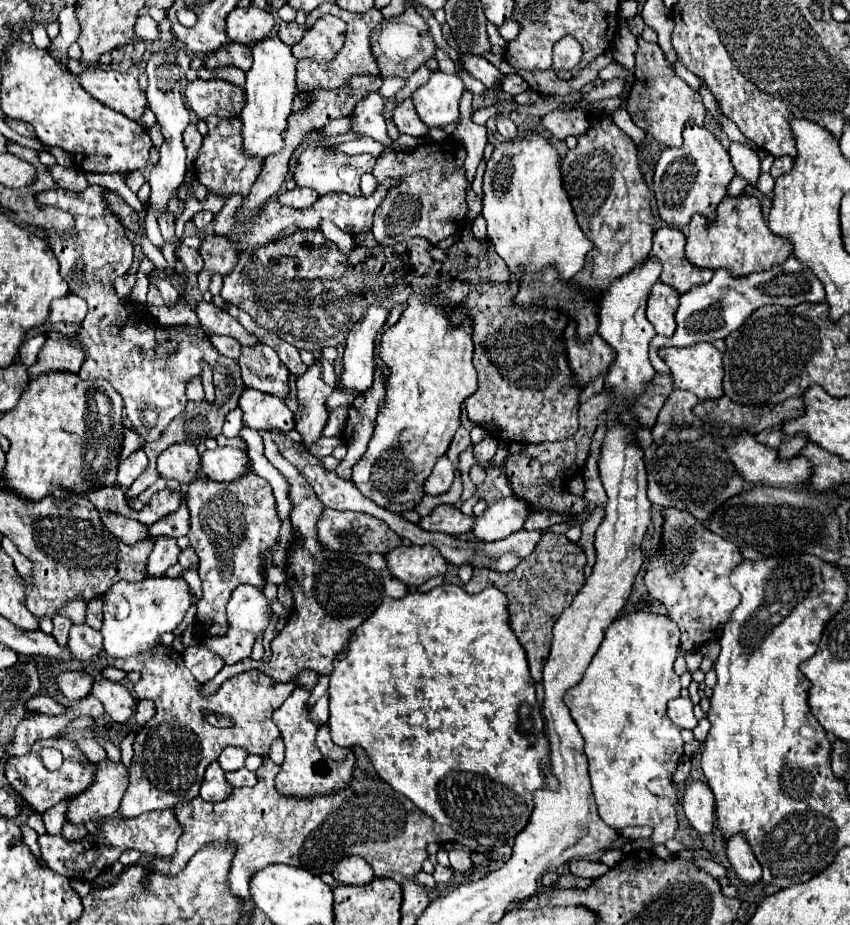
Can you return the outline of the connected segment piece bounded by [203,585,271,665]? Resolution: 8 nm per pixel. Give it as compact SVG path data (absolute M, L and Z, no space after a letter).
M239 585L233 591L233 595L231 595L231 599L227 603L227 619L229 619L227 637L223 637L223 639L203 639L203 645L207 649L215 651L217 655L221 655L221 659L227 665L233 665L233 663L237 663L237 661L251 655L255 637L257 637L257 633L265 631L265 627L269 625L269 617L271 617L271 611L269 611L265 595L259 589L251 587L251 585Z

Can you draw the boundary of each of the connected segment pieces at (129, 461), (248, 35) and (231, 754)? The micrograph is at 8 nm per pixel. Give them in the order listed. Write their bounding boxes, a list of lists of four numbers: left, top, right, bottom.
[[117,449,147,489],[227,5,275,45],[219,747,247,771]]

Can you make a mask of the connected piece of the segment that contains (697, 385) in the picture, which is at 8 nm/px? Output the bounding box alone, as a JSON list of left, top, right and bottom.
[659,343,723,399]

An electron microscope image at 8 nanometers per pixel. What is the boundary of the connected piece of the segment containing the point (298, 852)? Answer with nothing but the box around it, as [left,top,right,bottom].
[151,747,463,899]

